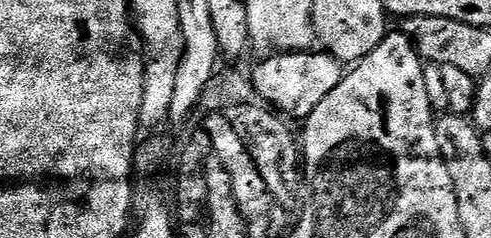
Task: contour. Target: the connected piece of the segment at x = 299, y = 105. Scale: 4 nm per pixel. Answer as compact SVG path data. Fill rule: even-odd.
M277 51L269 56L273 57L258 67L257 74L252 74L254 87L278 113L290 118L309 117L311 111L315 111L315 107L319 107L335 87L339 87L343 76L342 62L324 51Z

